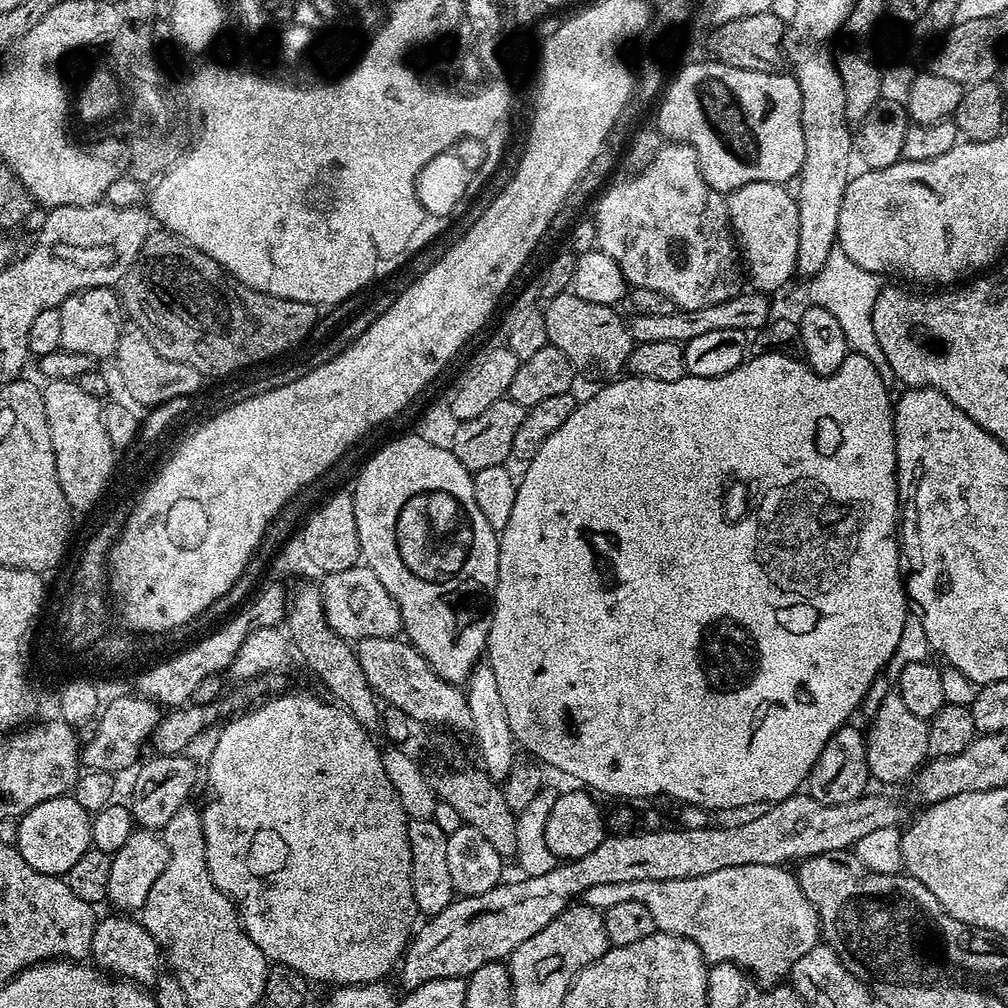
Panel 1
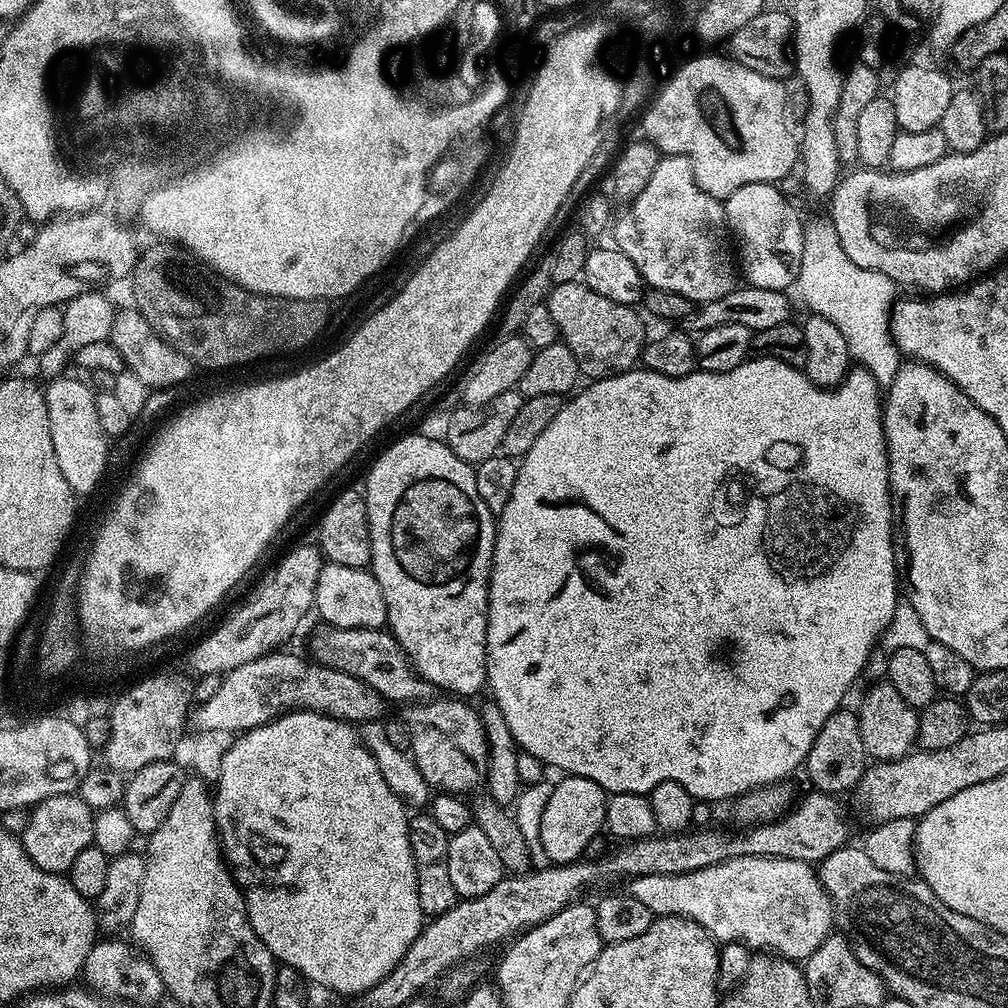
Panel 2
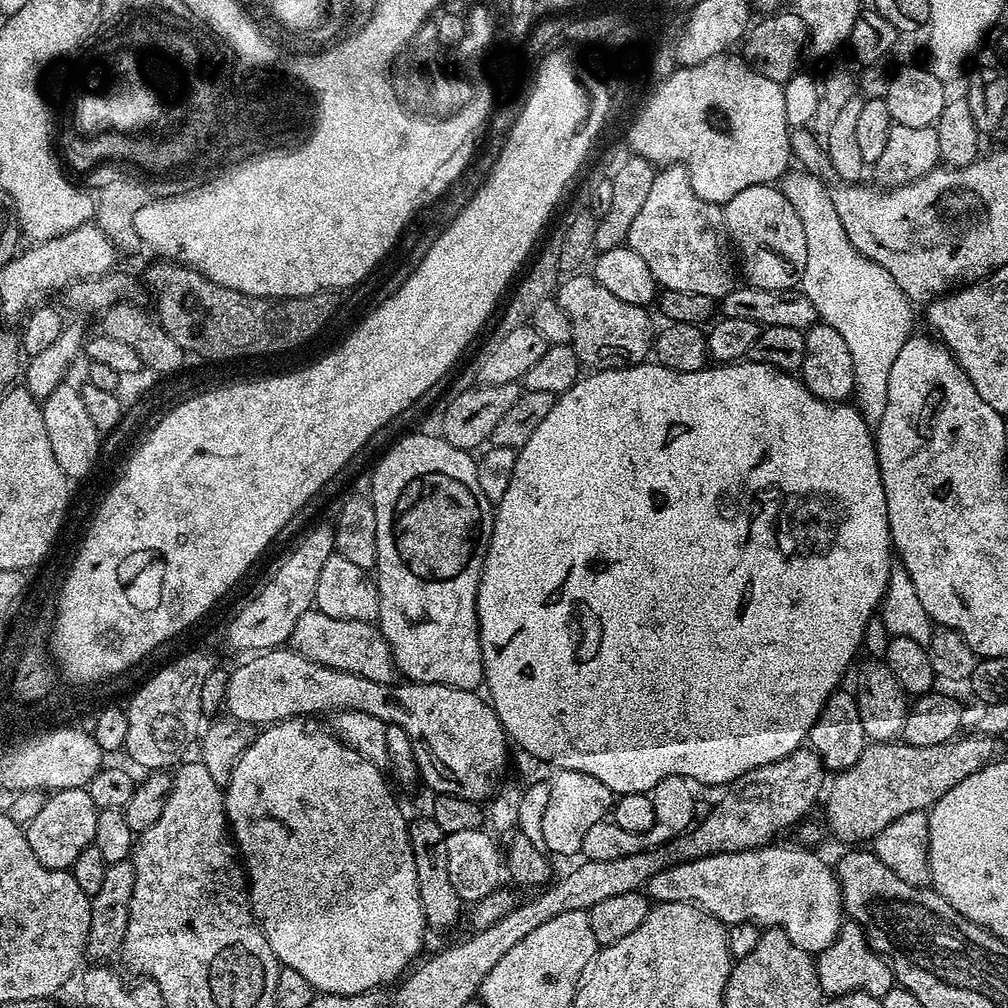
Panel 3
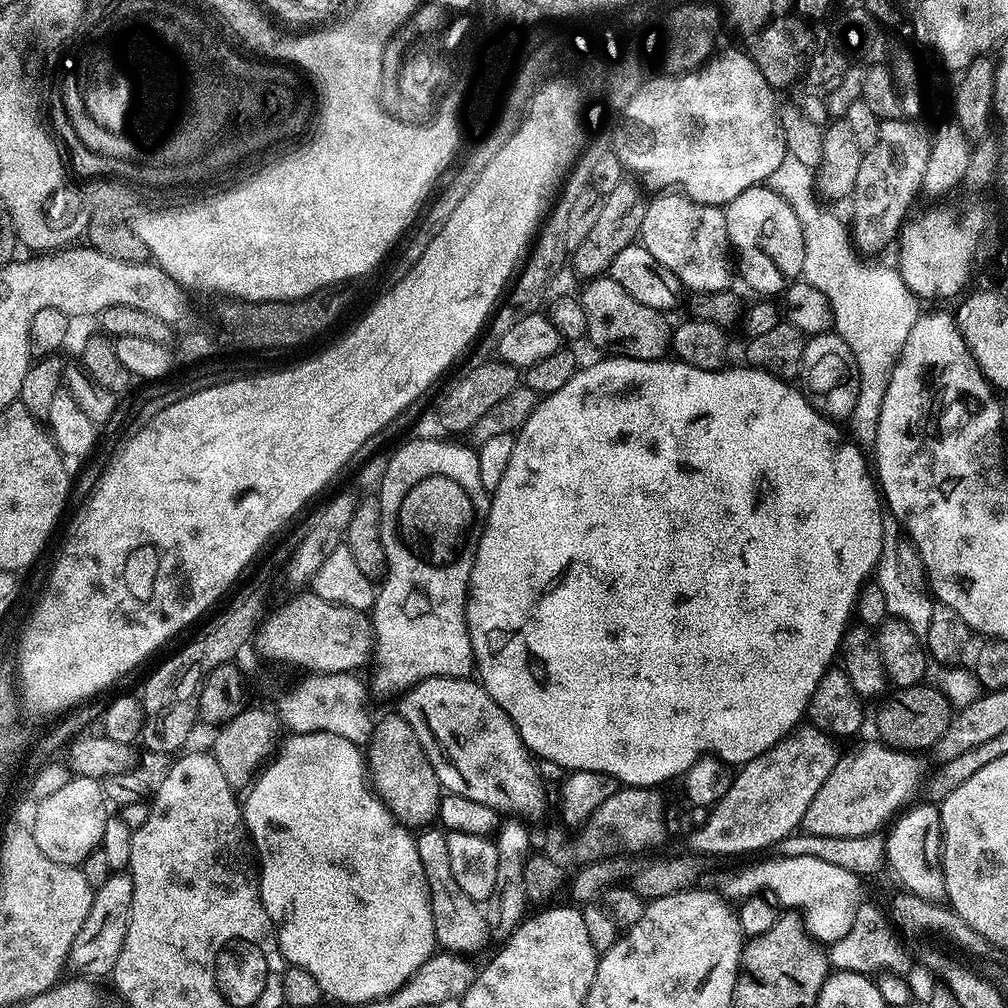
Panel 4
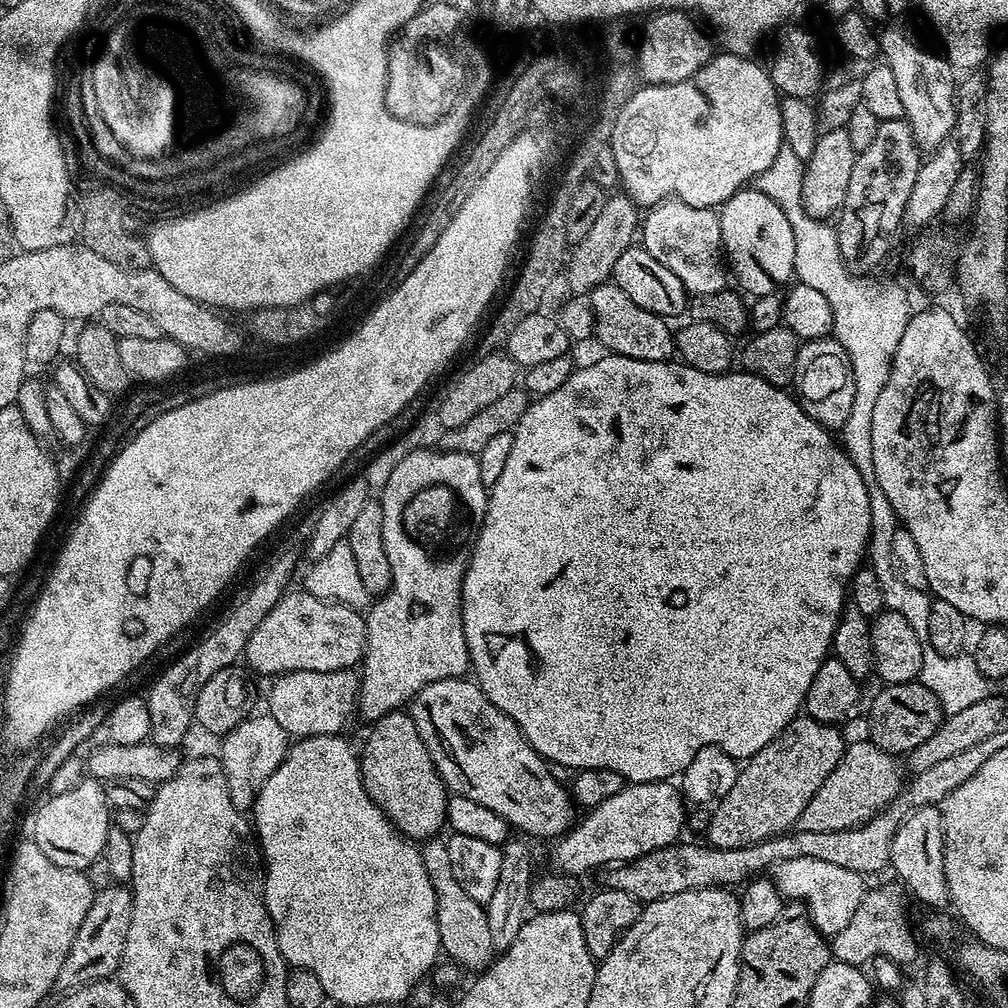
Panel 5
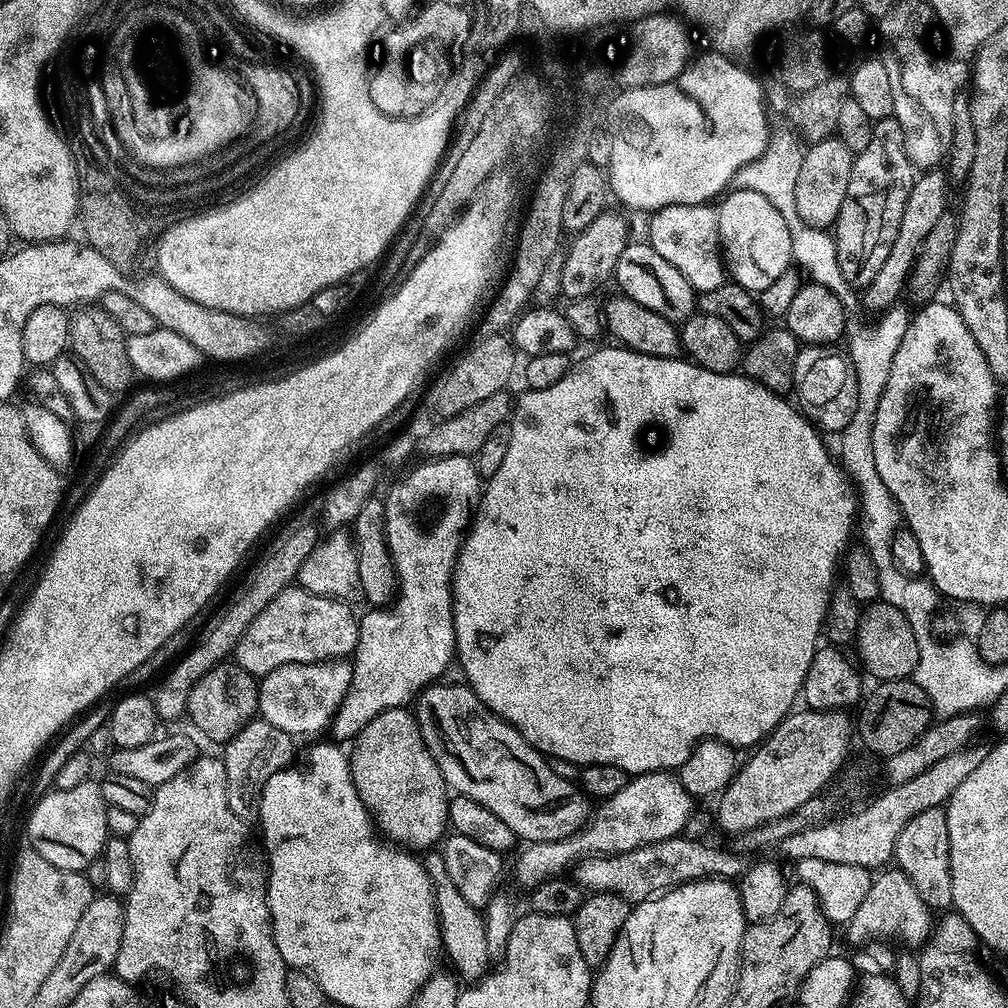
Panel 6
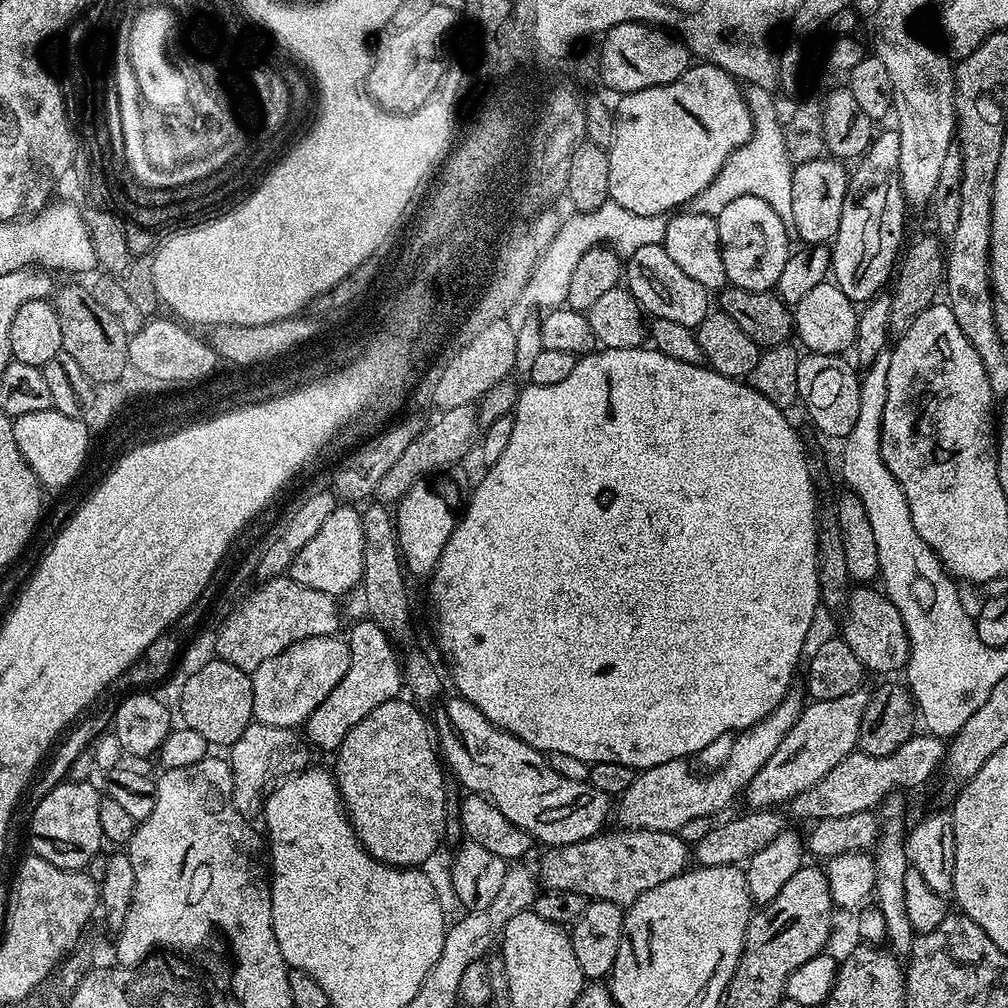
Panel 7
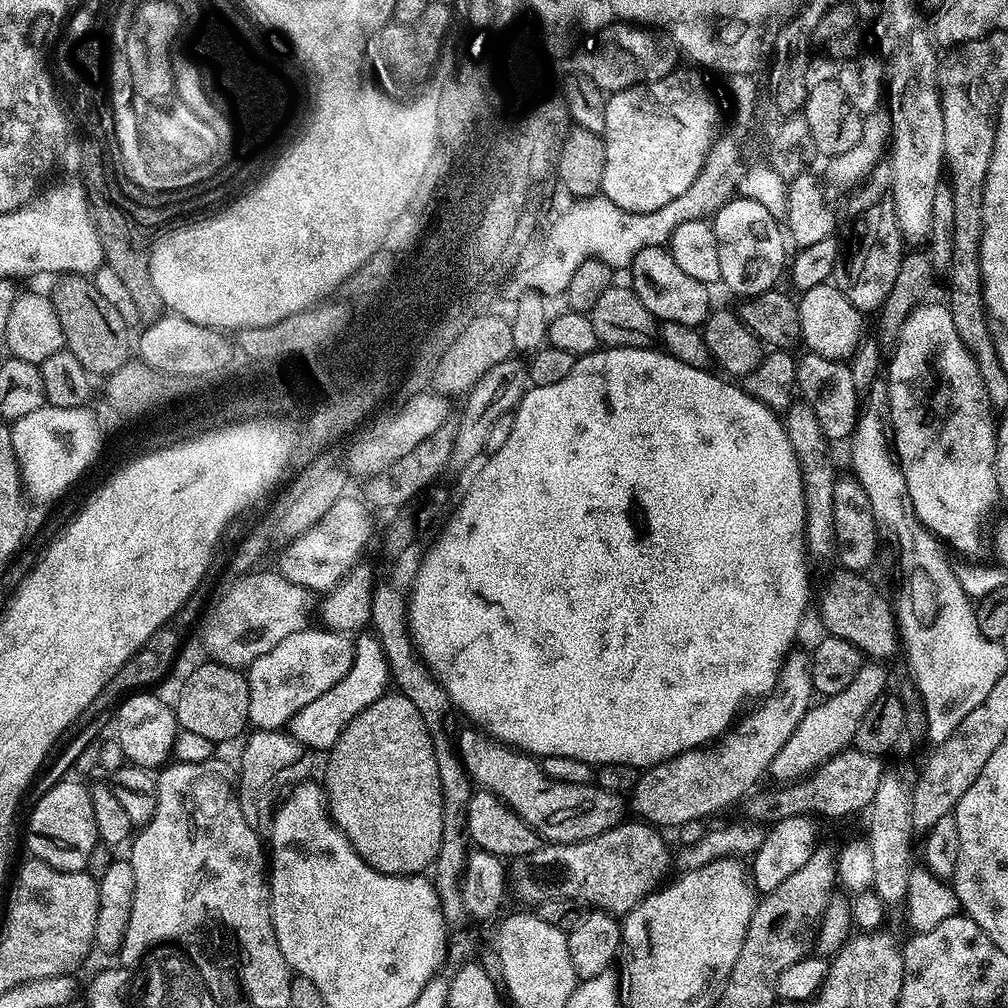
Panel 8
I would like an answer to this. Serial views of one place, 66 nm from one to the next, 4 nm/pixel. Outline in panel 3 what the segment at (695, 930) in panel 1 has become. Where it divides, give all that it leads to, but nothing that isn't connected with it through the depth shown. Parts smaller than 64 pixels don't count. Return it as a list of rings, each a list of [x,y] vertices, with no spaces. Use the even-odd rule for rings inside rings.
[[[804,846],[776,847],[681,860],[649,878],[647,895],[661,904],[695,904],[725,926],[781,928],[794,946],[813,954],[822,953],[839,934],[845,915],[833,865],[819,860],[812,853],[815,851]]]

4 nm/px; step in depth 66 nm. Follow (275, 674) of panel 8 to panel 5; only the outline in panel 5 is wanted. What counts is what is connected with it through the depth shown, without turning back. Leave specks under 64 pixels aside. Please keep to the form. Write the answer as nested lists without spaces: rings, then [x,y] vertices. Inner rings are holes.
[[[353,669],[282,672],[271,681],[267,711],[292,738],[337,735],[344,729],[359,695],[359,675]]]

